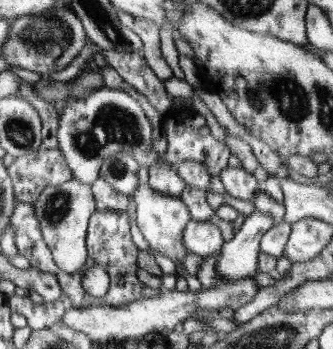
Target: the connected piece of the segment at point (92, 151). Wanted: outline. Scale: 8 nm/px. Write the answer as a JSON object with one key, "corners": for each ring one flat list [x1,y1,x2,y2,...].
{"corners":[[103,86,83,99,69,99,59,109,57,141,73,176,92,187,97,181,104,159,124,151,139,165,152,167,164,163,165,157,151,149,151,124,145,112,130,94]]}

